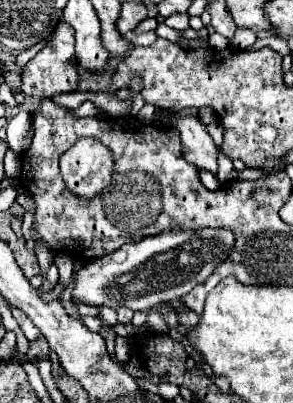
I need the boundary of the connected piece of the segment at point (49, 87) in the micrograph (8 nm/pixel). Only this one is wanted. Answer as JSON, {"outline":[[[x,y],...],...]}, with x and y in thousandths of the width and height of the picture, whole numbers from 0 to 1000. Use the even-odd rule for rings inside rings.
{"outline":[[[222,52],[195,57],[195,72],[181,72],[181,87],[167,87],[160,112],[85,161],[78,171],[78,231],[85,236],[126,236],[126,241],[174,241],[195,231],[229,231],[263,221],[263,166],[242,161],[242,146],[256,141],[256,92],[249,67]]]}

